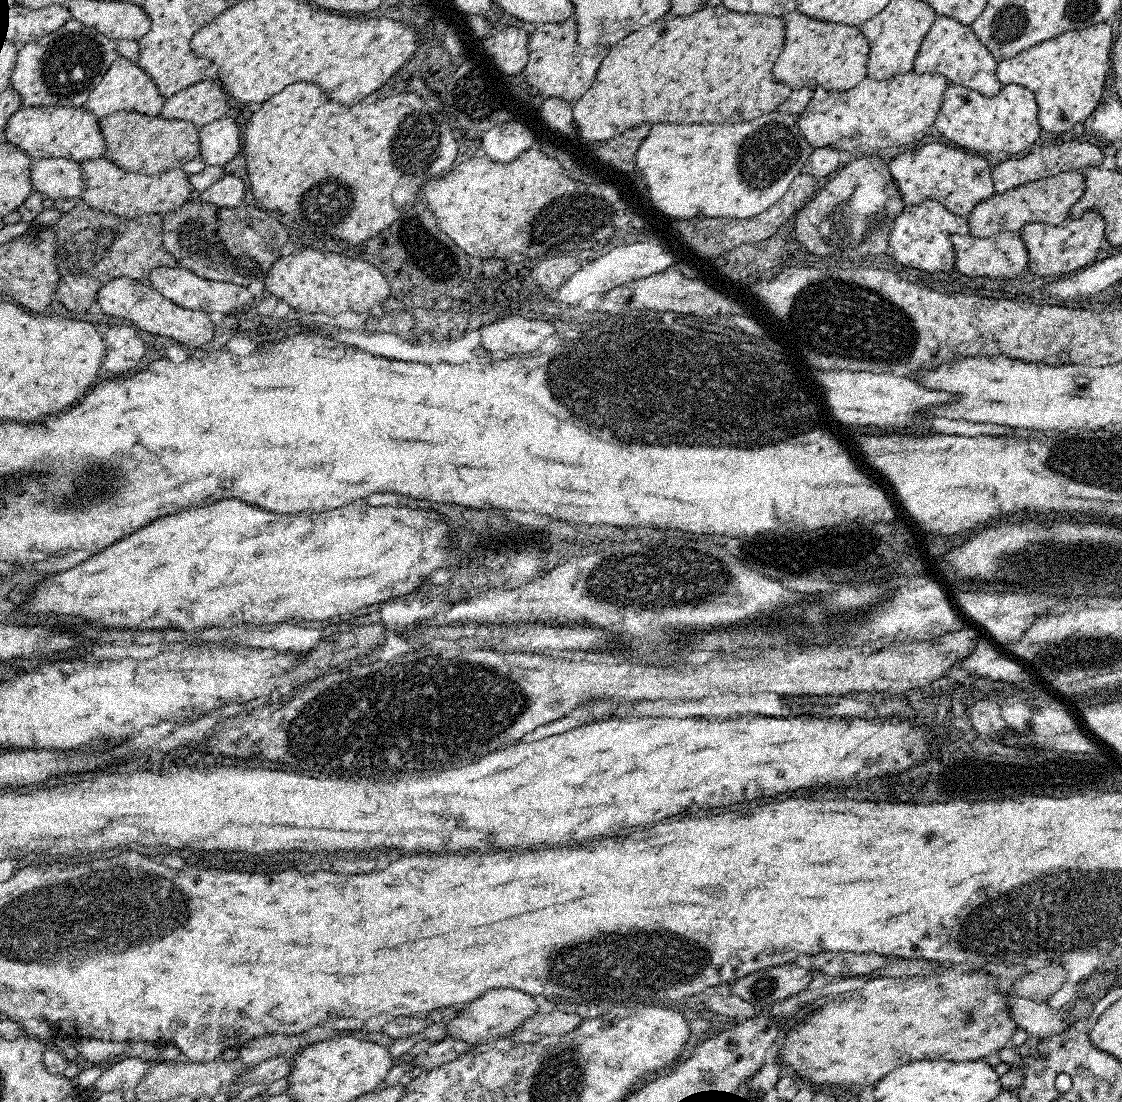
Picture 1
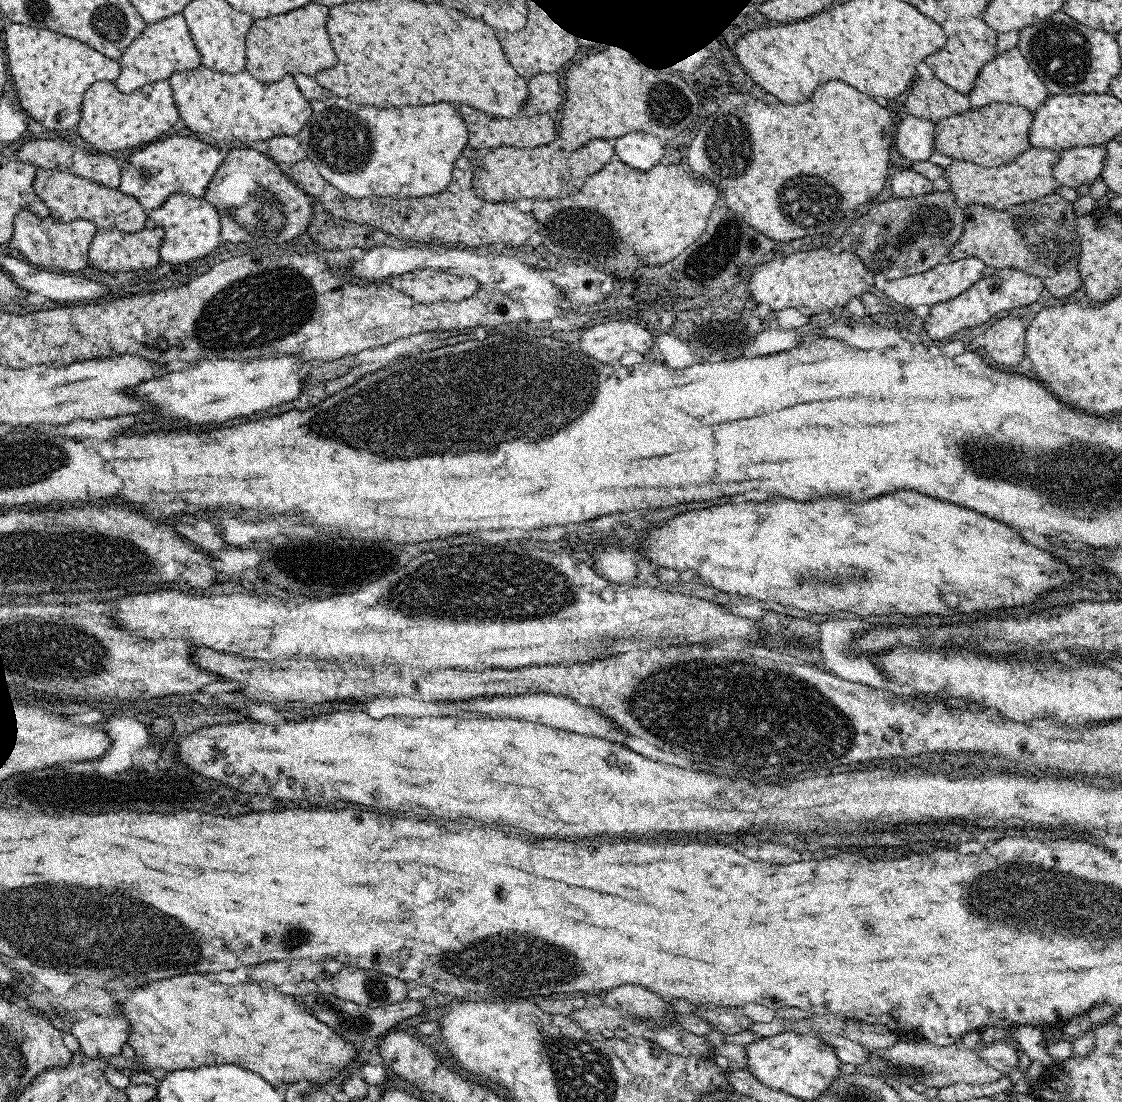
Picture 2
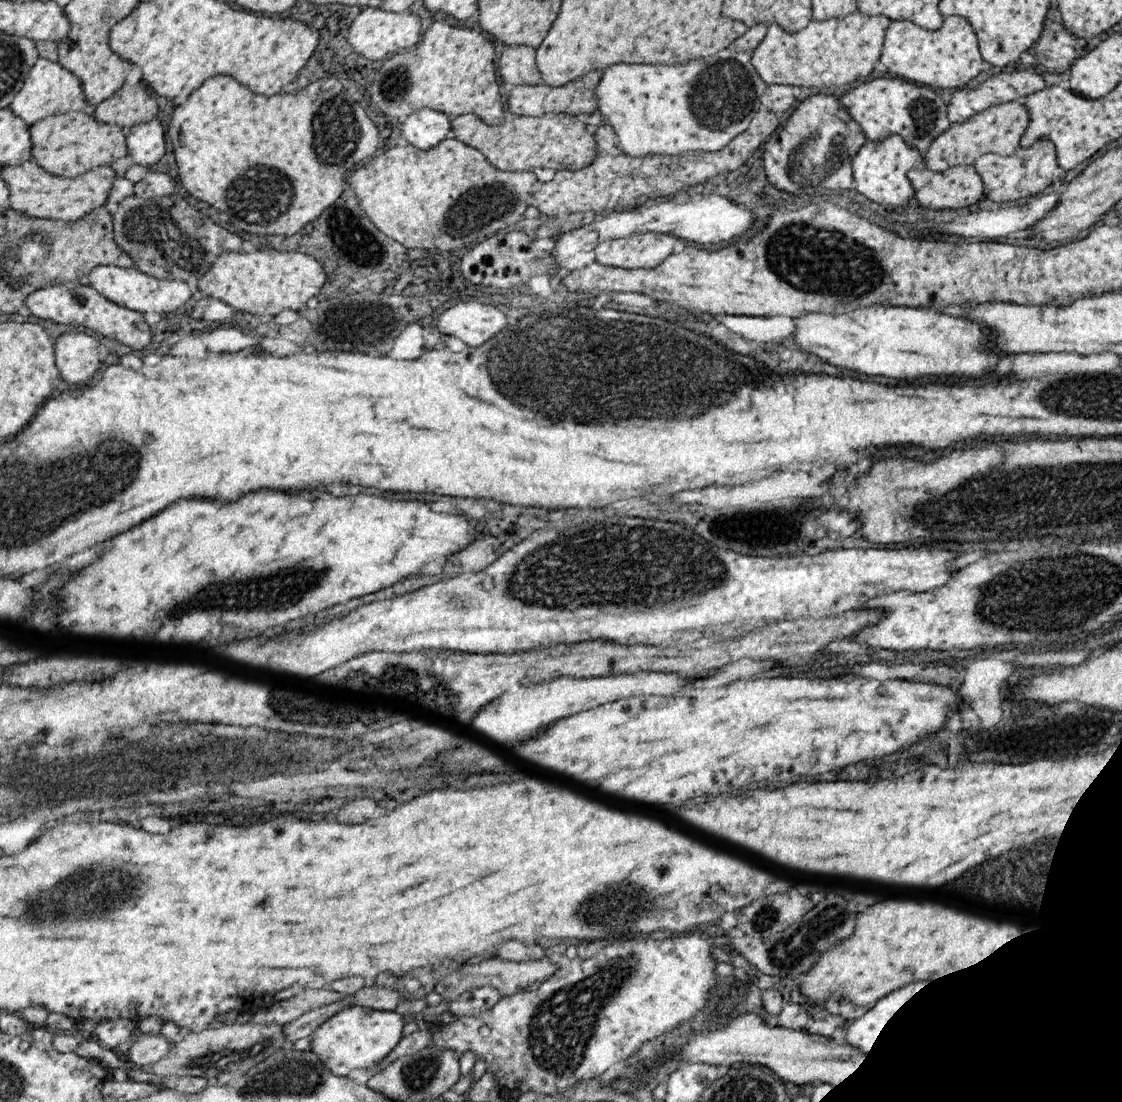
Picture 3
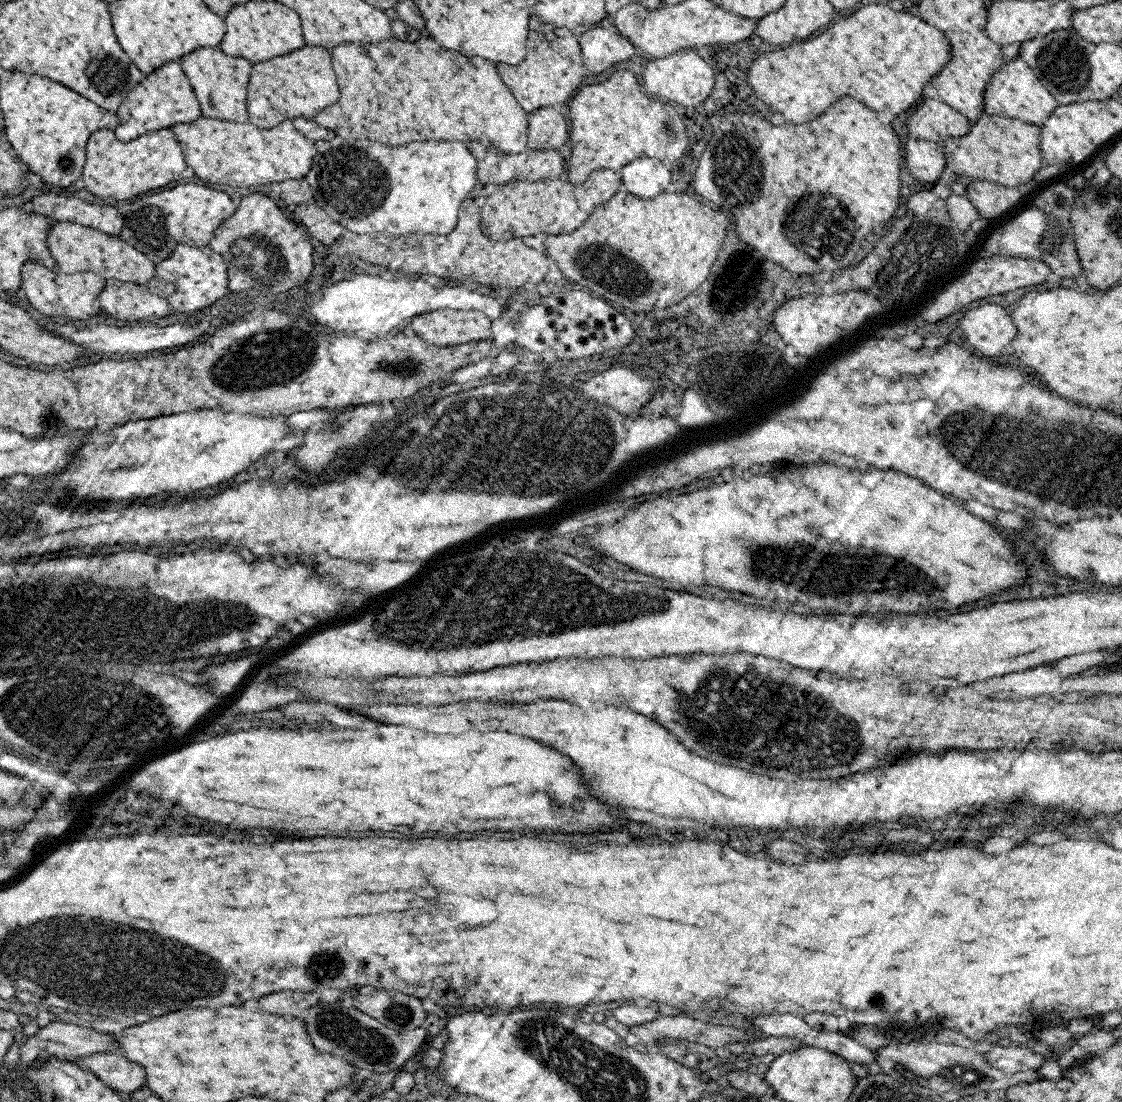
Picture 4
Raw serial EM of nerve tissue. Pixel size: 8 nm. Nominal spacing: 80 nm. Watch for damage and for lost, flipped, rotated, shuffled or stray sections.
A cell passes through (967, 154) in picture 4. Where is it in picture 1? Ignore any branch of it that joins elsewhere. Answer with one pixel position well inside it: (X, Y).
(150, 146)

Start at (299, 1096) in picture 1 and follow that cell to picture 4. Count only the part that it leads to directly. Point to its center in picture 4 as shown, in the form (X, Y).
(807, 1079)

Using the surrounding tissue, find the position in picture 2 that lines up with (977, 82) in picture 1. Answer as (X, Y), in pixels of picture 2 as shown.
(134, 78)

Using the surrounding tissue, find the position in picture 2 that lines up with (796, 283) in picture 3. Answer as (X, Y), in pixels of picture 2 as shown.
(286, 332)

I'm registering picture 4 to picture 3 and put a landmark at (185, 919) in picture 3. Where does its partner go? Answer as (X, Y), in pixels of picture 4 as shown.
(974, 937)

